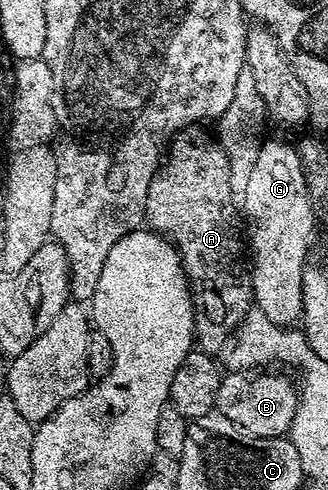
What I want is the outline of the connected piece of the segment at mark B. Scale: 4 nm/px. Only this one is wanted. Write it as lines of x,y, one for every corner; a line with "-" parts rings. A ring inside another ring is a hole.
227,371
220,382
220,390
216,390
214,407
220,414
224,414
224,418
228,418
228,422
232,422
240,431
247,432
250,436
286,436
294,417
296,388
282,376
266,375
270,374

